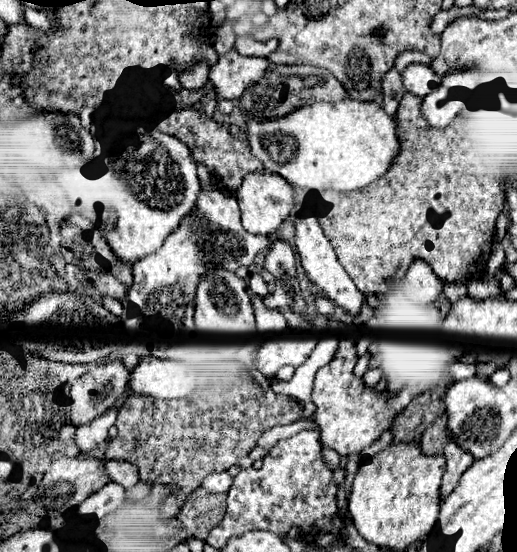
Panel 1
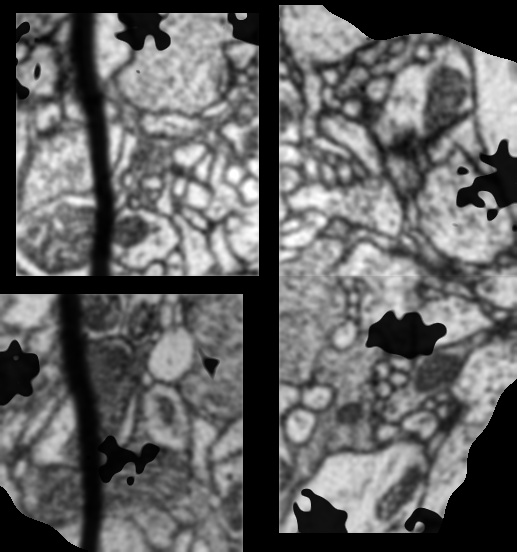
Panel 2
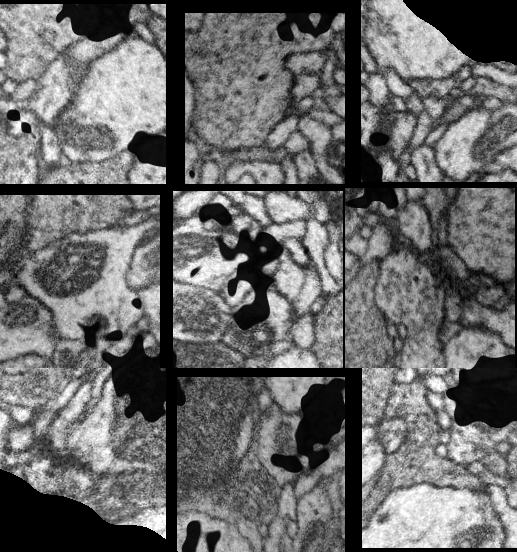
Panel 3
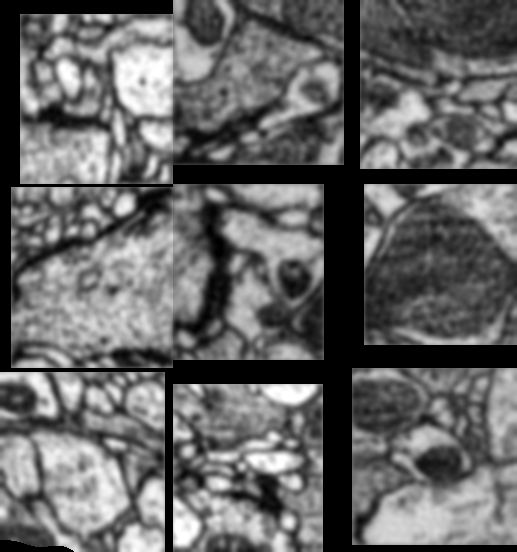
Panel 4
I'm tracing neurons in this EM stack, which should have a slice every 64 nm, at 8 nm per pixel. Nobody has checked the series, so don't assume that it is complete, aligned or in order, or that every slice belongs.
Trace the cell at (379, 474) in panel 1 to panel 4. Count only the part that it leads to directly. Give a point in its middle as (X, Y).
(84, 485)

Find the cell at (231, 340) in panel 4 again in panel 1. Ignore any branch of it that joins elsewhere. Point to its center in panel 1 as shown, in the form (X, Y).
(180, 443)

